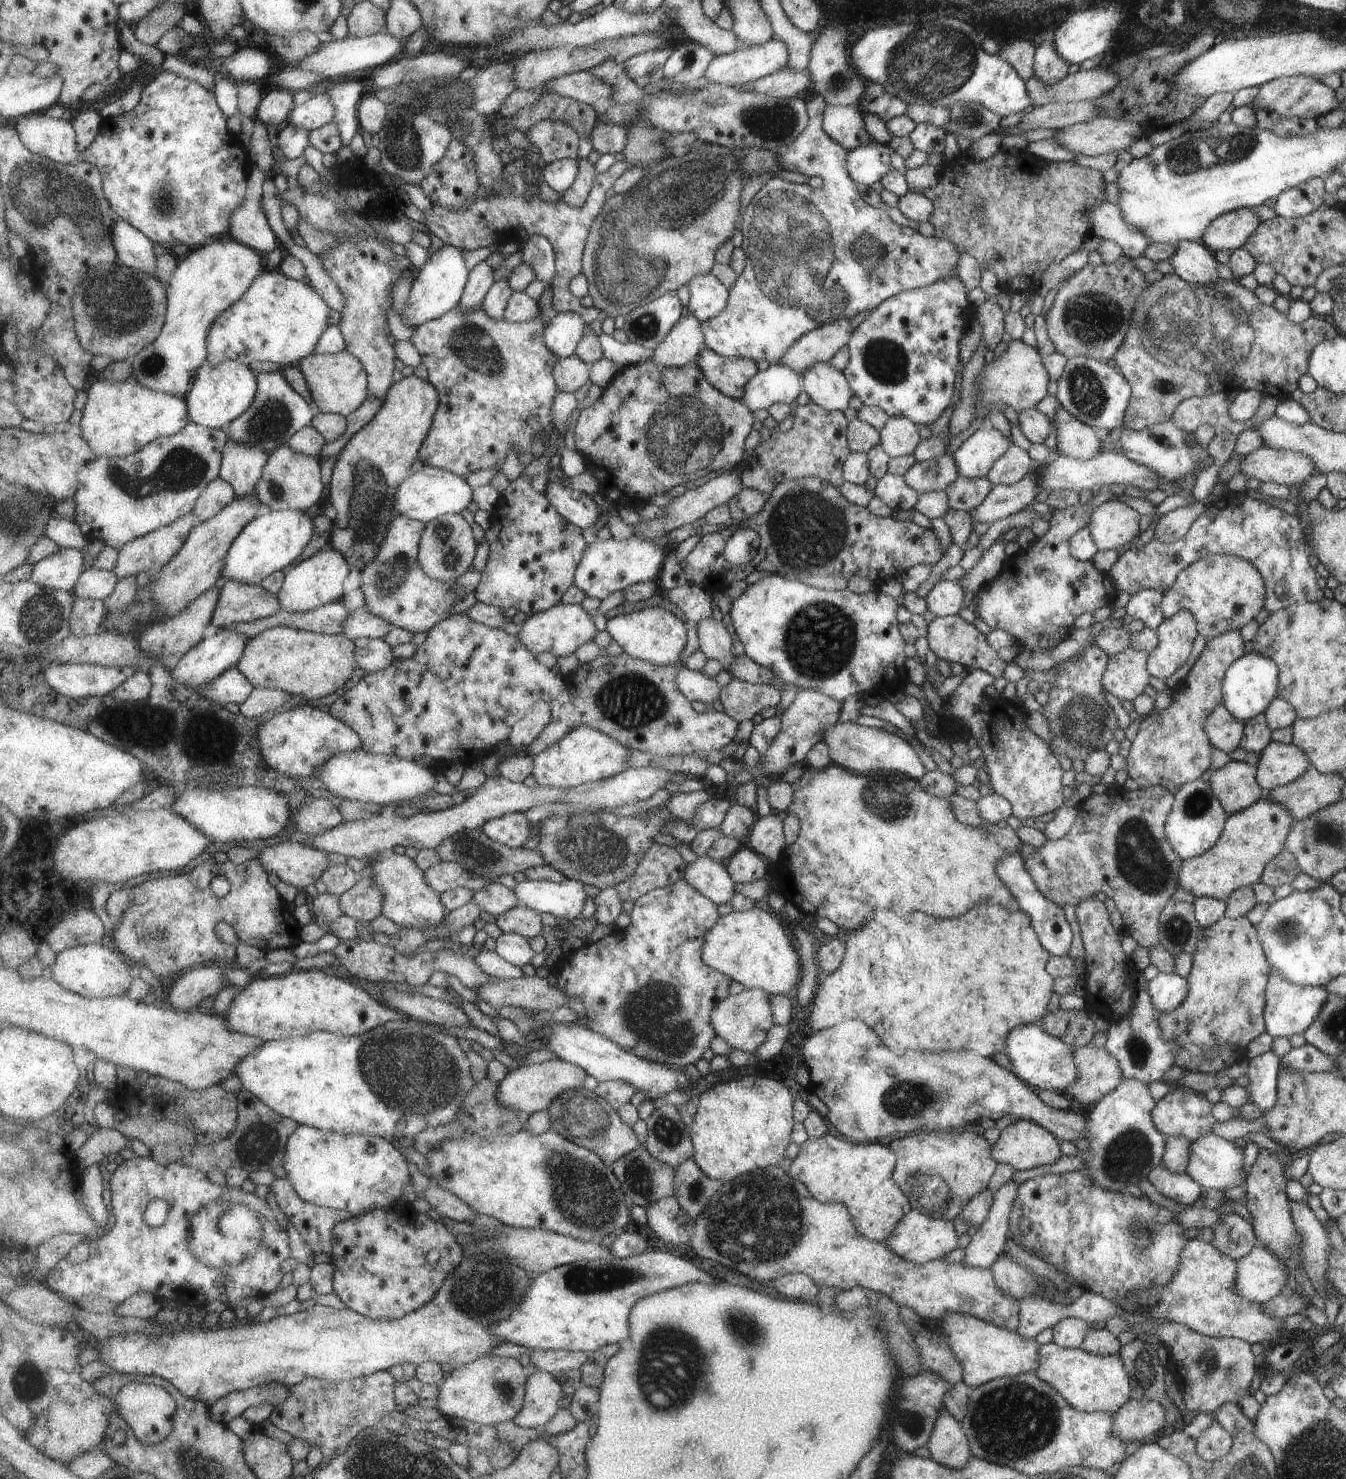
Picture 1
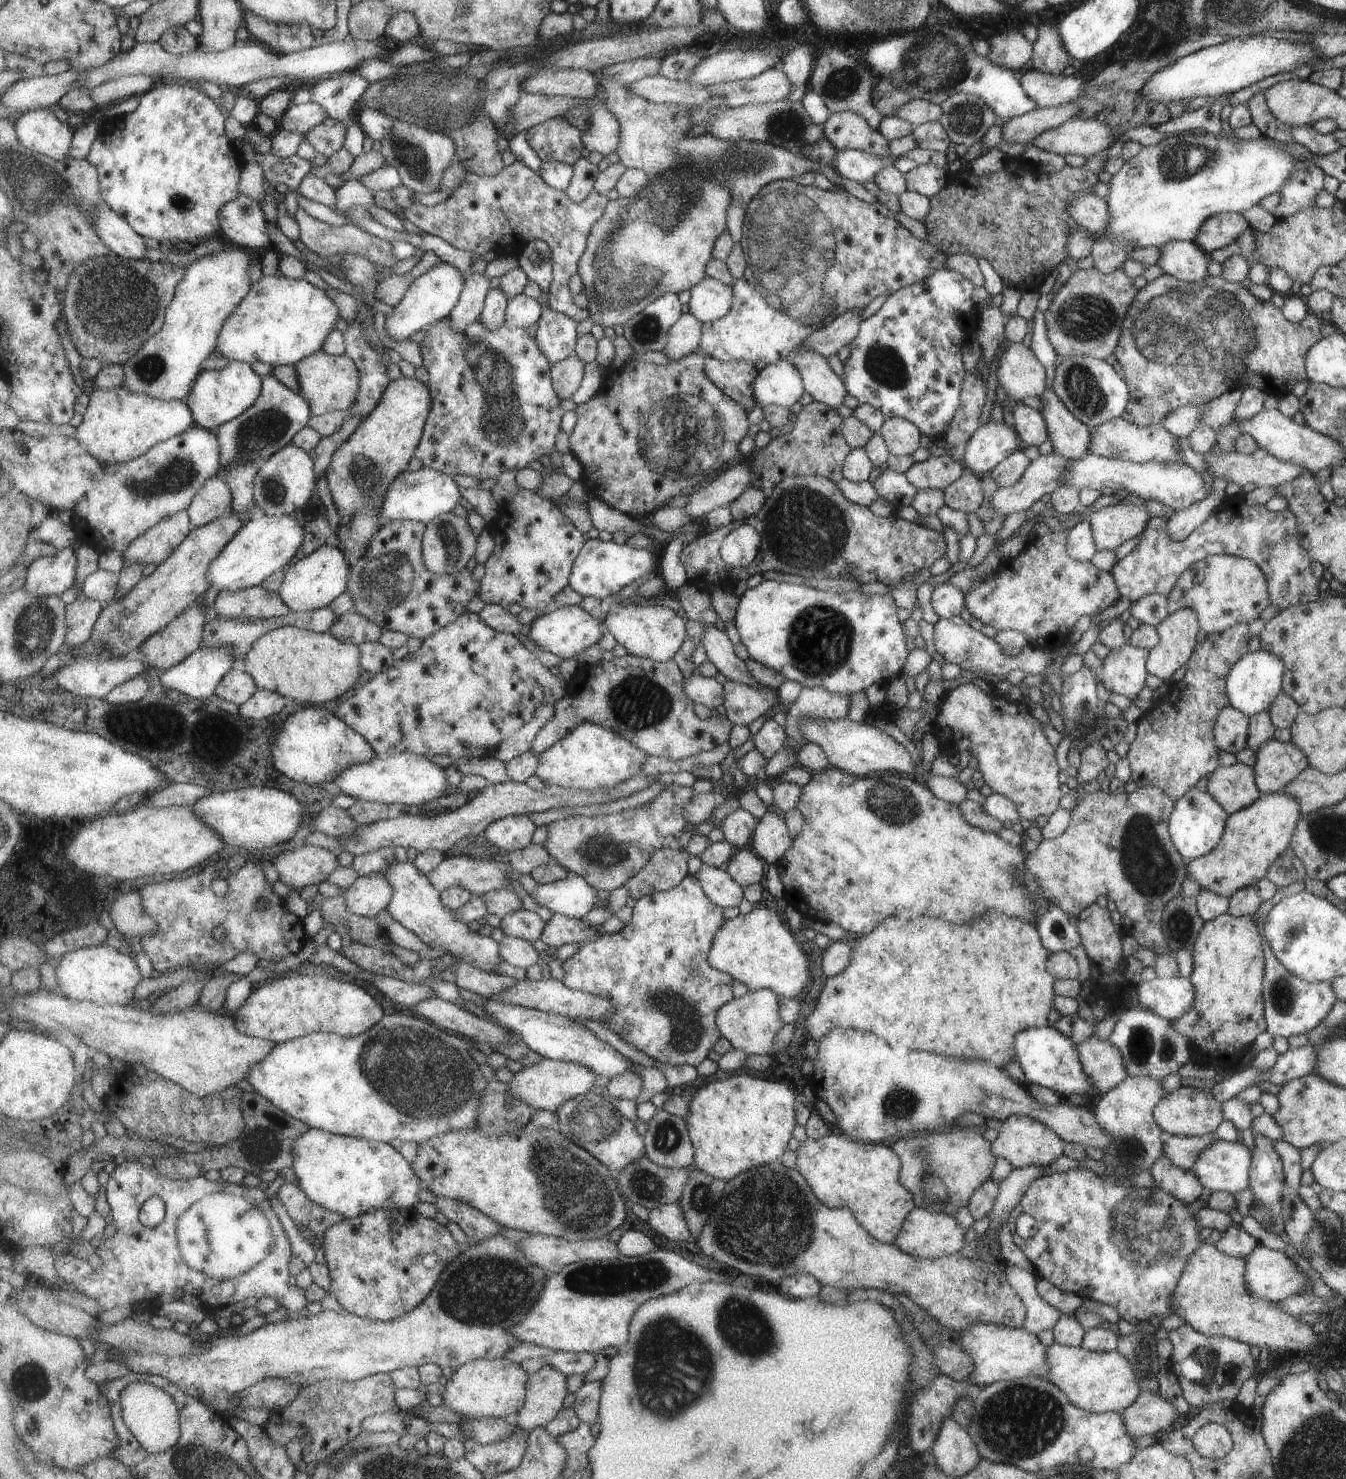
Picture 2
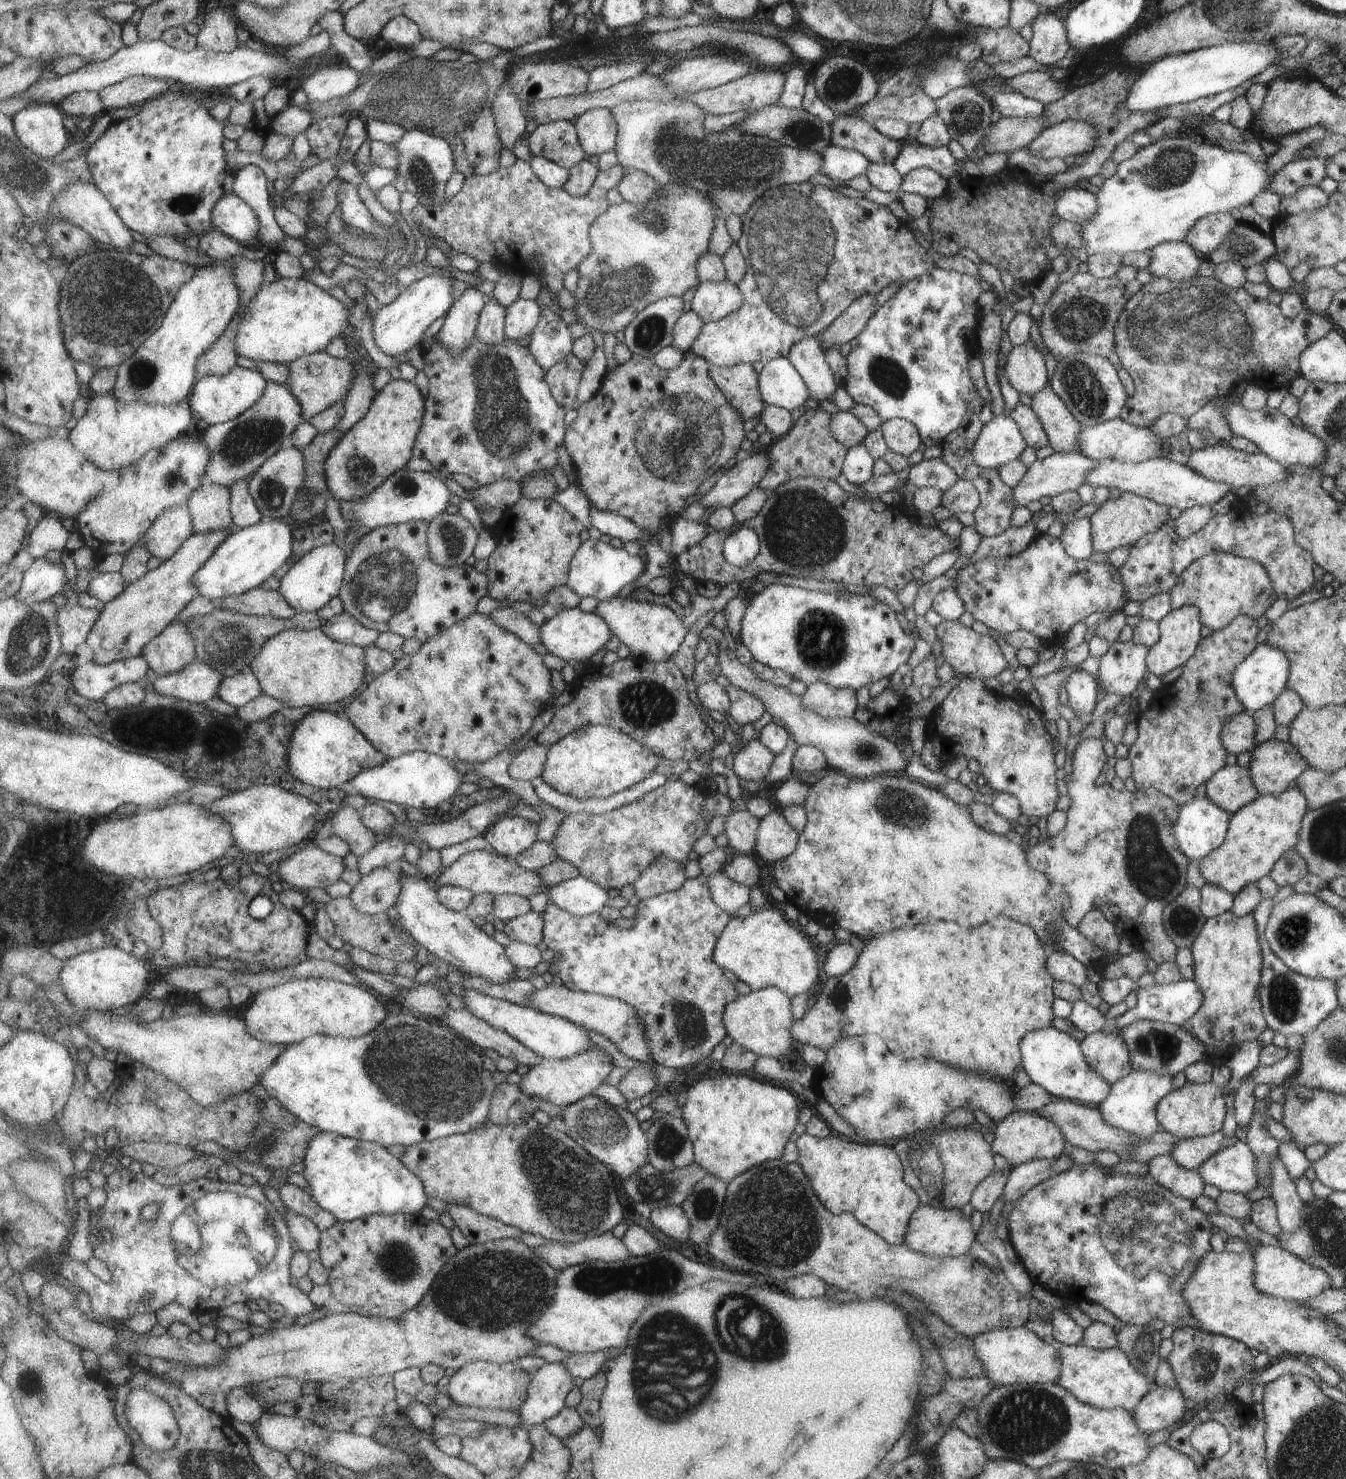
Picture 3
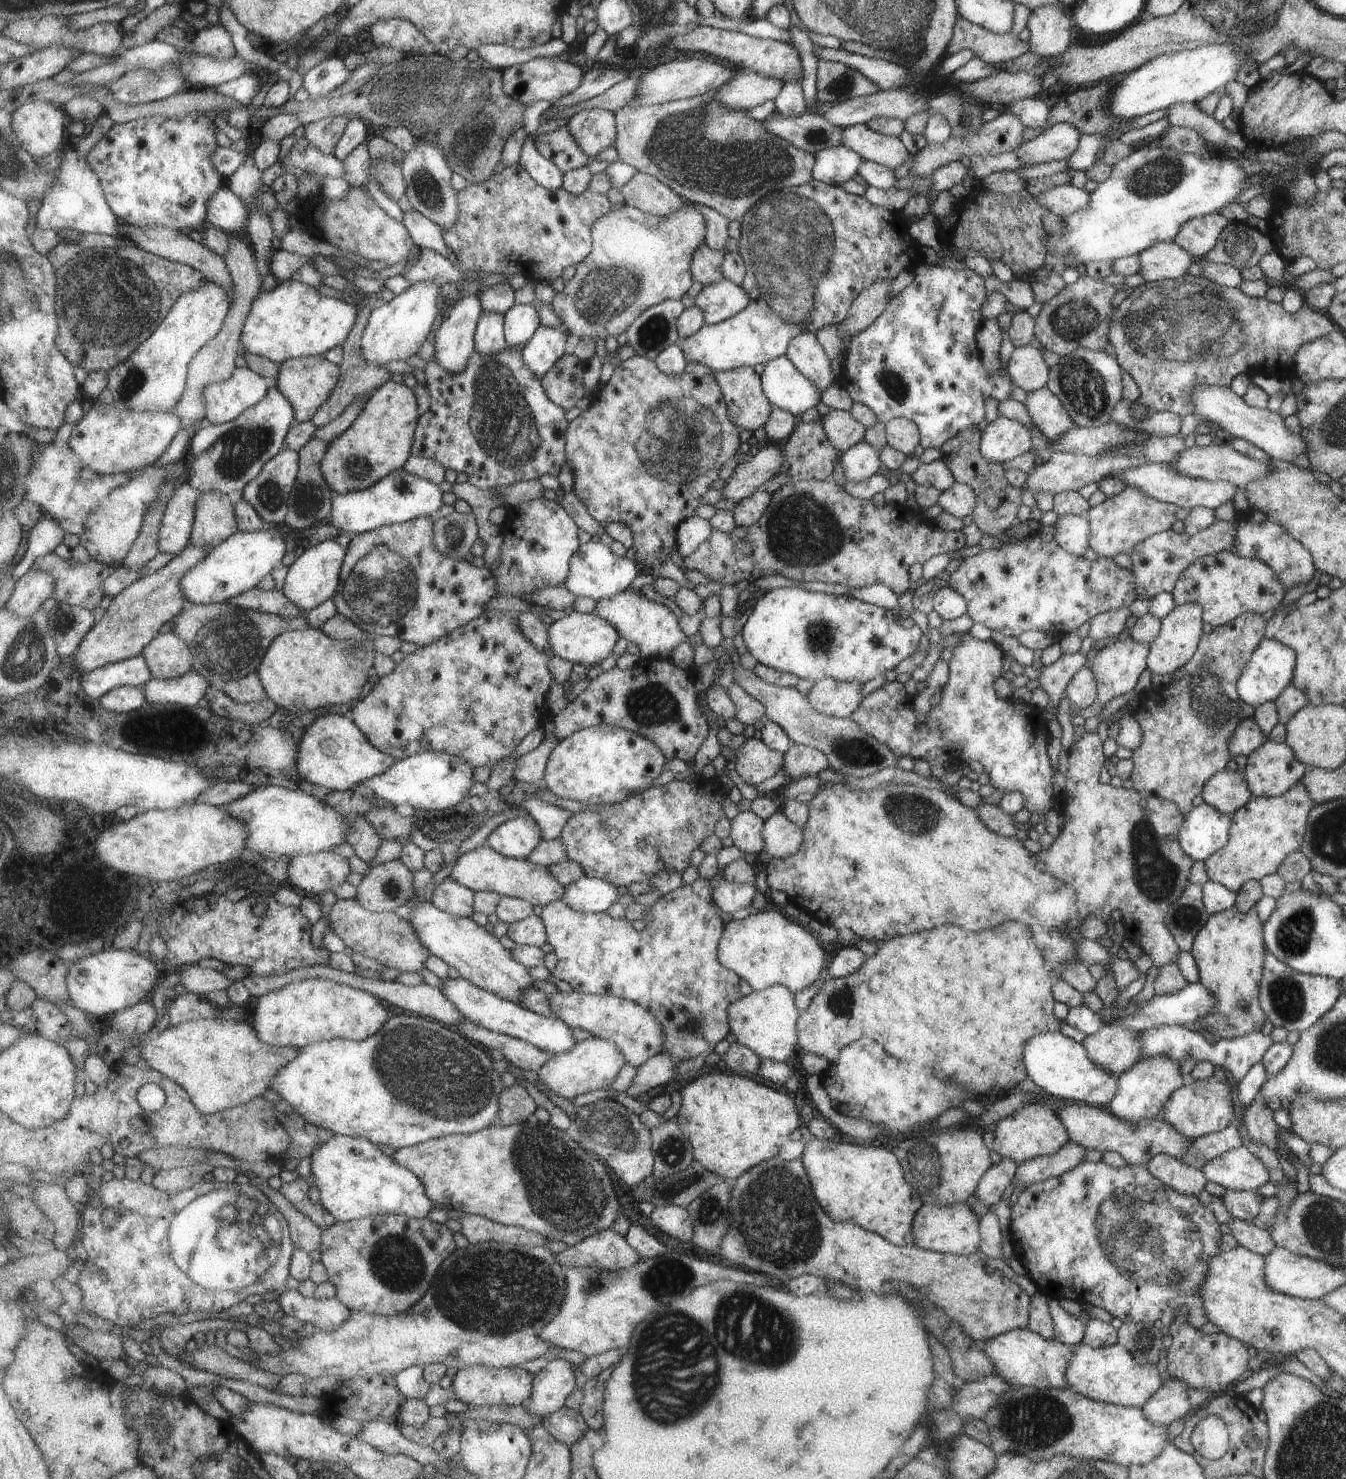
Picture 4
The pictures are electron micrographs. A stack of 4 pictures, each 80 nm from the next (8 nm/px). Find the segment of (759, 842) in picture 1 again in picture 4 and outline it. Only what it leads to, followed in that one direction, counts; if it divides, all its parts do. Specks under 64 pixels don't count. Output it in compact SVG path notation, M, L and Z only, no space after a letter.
M779 812L764 820L761 836L764 858L781 859L795 854L804 840L802 828Z

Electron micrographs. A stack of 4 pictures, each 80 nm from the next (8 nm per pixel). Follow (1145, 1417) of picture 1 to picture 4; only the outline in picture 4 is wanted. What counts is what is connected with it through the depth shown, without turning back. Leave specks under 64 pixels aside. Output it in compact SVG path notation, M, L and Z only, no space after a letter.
M1167 1379L1165 1384L1141 1406L1141 1410L1152 1423L1166 1427L1173 1420L1185 1416L1189 1410L1186 1382L1179 1379Z

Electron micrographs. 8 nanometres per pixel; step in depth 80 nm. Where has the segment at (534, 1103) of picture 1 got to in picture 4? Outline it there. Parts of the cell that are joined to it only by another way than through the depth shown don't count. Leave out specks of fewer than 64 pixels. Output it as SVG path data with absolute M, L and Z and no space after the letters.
M595 1036L579 1041L573 1048L556 1054L537 1075L549 1090L571 1102L575 1096L591 1090L609 1090L627 1063L626 1056L616 1042Z

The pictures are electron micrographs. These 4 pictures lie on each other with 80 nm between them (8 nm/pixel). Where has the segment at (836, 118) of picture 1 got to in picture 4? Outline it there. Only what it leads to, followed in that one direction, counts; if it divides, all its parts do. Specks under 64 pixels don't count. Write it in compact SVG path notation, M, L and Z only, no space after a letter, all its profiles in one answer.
M857 123L843 130L842 145L858 154L861 160L873 161L893 170L910 156L898 136L879 134L865 123Z

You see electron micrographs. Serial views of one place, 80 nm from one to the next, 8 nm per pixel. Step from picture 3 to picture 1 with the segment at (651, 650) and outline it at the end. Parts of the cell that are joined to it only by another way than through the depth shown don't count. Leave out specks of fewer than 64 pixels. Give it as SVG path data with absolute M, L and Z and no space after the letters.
M649 607L631 614L619 614L608 620L606 631L625 653L657 666L680 665L689 642L686 624L665 608Z

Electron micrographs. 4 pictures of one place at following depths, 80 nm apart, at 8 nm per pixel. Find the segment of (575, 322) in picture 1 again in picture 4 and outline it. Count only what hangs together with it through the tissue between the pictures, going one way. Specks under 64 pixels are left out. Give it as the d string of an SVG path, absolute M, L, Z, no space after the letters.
M542 324L522 351L526 367L539 378L547 374L565 355L567 336L565 330Z

